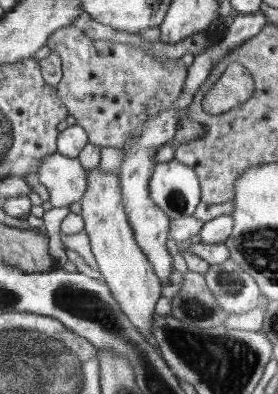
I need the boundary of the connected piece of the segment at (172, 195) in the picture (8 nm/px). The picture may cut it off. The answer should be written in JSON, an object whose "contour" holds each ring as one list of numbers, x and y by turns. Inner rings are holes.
{"contour":[[175,159,157,164,151,198,173,219,192,215,202,199,195,170]]}

